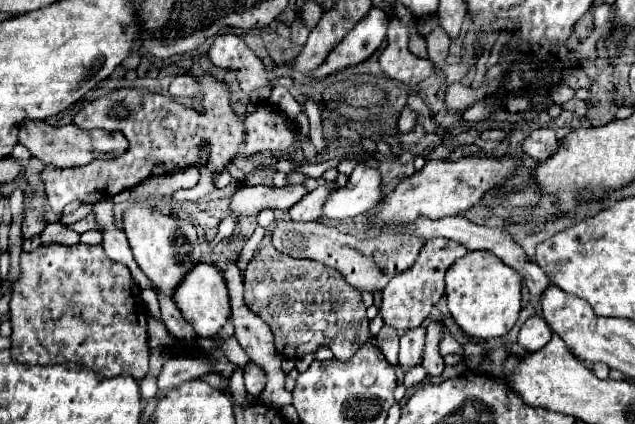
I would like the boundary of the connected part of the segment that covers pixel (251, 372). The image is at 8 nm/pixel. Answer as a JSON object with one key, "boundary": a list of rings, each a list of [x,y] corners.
{"boundary":[[[246,364],[244,368],[244,384],[246,384],[246,390],[252,394],[252,396],[258,396],[264,386],[266,386],[266,376],[264,376],[264,370],[258,368],[256,364]]]}

